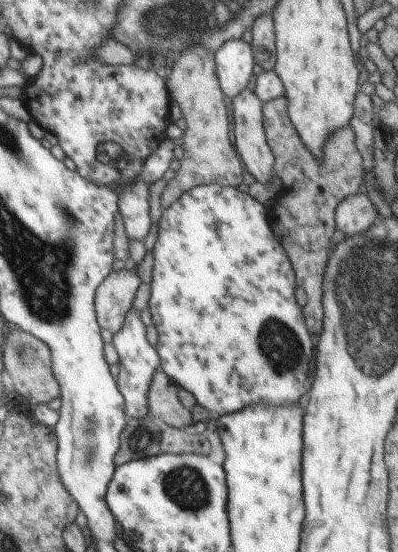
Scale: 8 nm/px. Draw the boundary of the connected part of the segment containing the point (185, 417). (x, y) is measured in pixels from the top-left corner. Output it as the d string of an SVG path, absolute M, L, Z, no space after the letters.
M159 368L154 371L146 395L151 416L163 421L165 426L191 430L193 422L189 409L183 407L176 396L179 387Z

